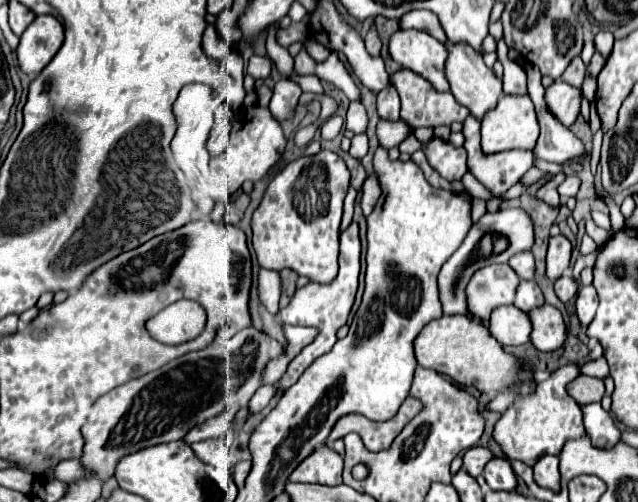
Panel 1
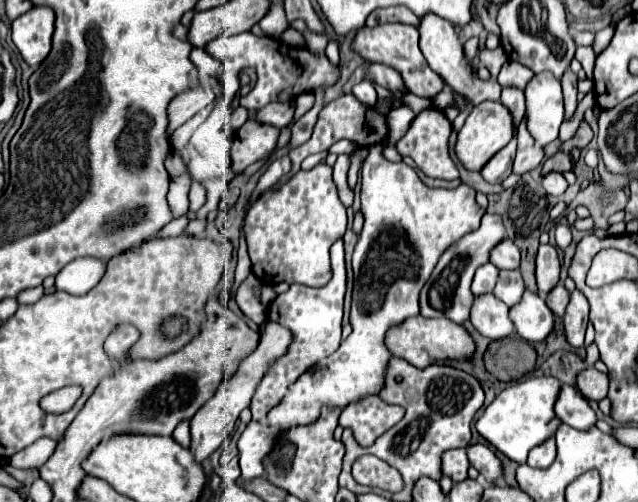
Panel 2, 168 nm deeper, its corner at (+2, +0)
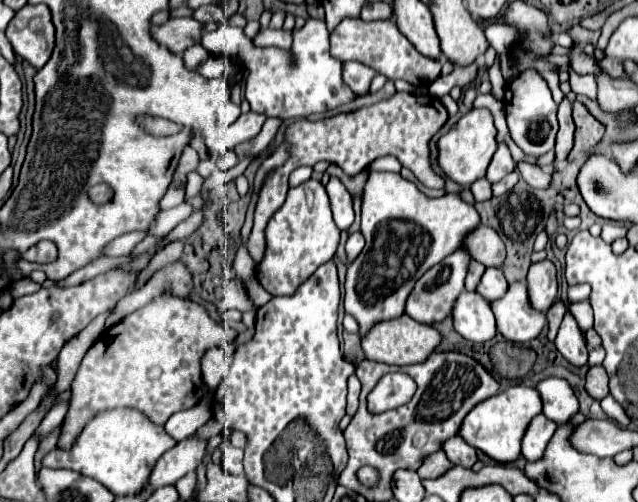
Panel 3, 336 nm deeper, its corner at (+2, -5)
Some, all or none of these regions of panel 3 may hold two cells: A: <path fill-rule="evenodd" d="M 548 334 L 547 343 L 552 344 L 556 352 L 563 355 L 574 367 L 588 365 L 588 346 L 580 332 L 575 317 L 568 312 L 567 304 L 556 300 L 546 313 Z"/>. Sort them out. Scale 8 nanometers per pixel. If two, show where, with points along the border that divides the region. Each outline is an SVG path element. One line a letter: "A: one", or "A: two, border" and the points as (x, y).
A: two, border (567, 311), (563, 315), (552, 344)

